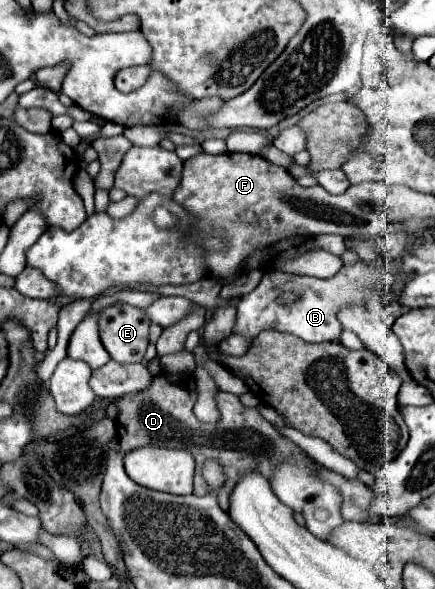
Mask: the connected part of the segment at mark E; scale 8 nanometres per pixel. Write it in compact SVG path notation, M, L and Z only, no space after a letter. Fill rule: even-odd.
M112 304L98 316L100 342L112 360L120 364L142 362L148 346L150 318L142 308Z

